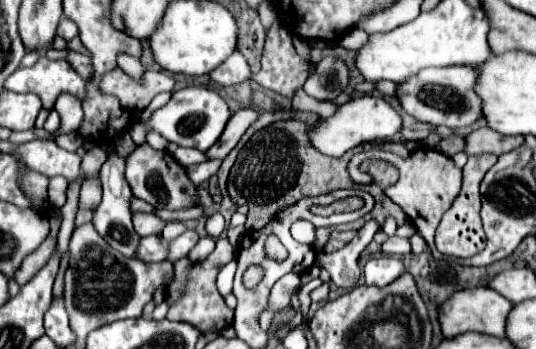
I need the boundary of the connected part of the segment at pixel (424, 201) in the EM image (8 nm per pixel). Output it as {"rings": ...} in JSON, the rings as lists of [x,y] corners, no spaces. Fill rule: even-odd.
{"rings":[[[371,149],[371,151],[363,151],[363,153],[353,155],[353,159],[349,161],[349,175],[351,175],[351,179],[355,183],[371,183],[373,181],[373,177],[369,173],[363,173],[359,169],[359,165],[363,161],[367,161],[367,159],[383,159],[387,163],[391,163],[393,167],[397,167],[399,181],[395,185],[389,185],[385,189],[385,195],[407,213],[407,217],[411,219],[411,223],[415,225],[415,229],[427,241],[431,253],[437,259],[443,259],[445,255],[441,255],[437,251],[437,247],[435,247],[435,231],[439,227],[439,221],[441,221],[443,213],[453,205],[455,197],[461,191],[461,169],[457,169],[453,165],[453,159],[451,157],[445,157],[443,153],[439,153],[435,149],[413,151],[409,155],[409,159],[401,159],[401,157],[397,157],[393,153],[387,153],[387,151],[381,151],[381,149]],[[415,211],[417,211],[417,215],[415,215]]]}

